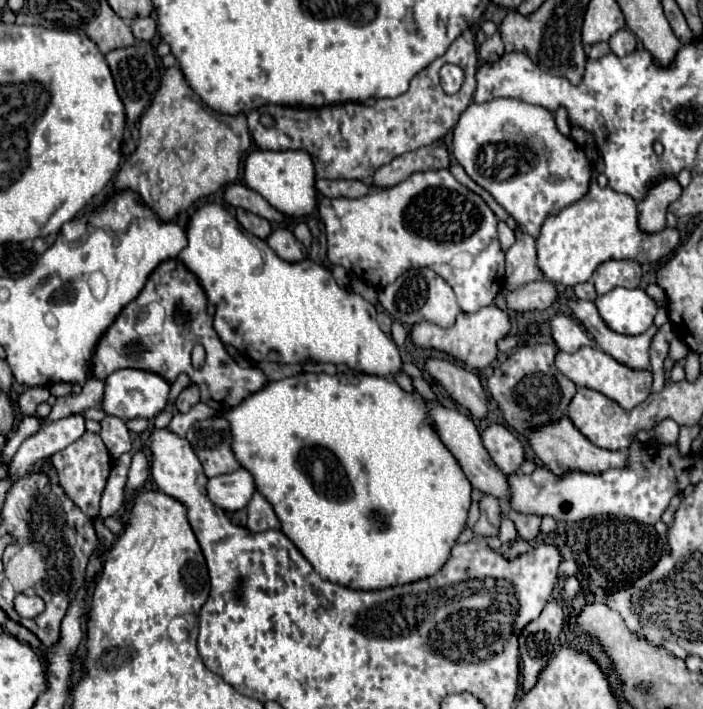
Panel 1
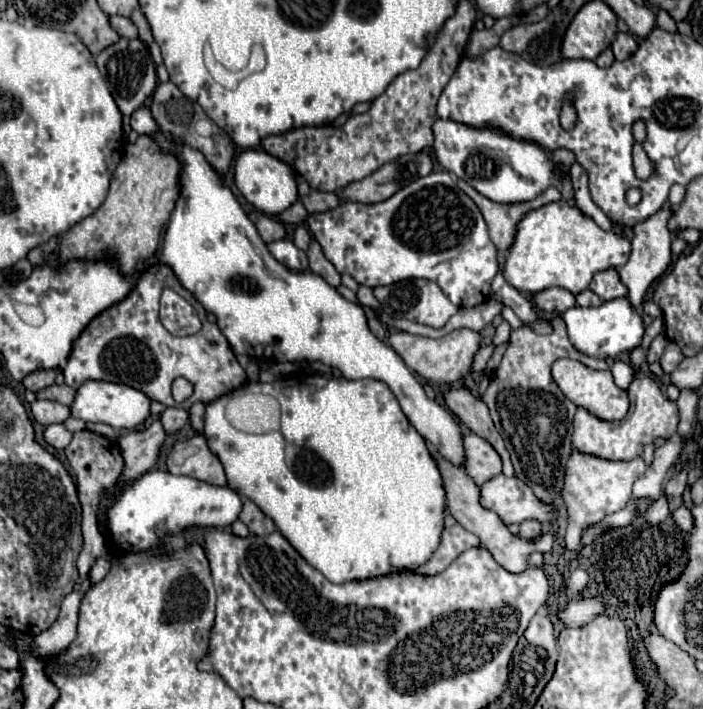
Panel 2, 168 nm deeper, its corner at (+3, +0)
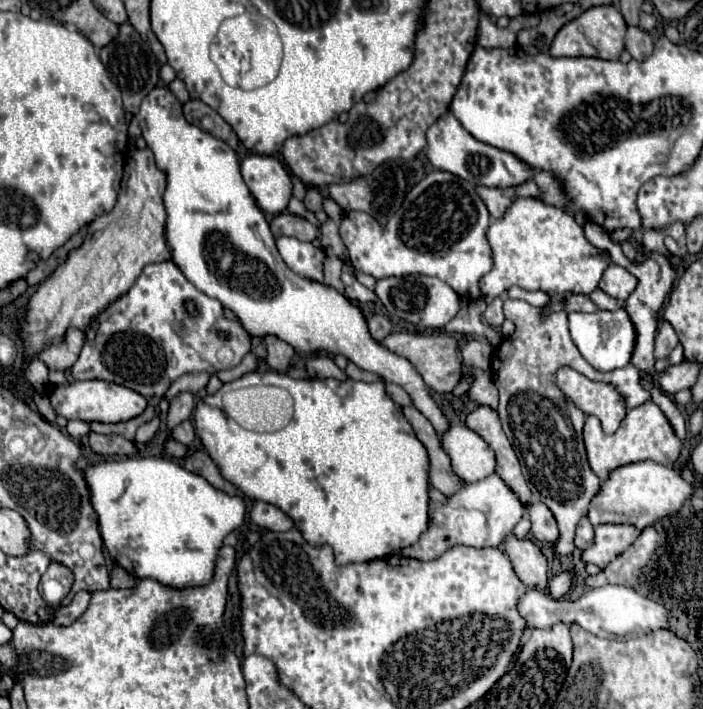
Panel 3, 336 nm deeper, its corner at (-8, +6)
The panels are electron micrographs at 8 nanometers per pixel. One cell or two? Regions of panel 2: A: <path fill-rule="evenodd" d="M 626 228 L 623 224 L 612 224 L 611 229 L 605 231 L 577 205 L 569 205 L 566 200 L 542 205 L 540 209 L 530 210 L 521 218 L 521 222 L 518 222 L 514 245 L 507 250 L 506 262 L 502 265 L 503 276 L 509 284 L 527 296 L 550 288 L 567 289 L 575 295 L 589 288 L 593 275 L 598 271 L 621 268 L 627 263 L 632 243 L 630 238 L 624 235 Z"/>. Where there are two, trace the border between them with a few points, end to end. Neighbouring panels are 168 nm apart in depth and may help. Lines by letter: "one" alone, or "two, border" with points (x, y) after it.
A: one

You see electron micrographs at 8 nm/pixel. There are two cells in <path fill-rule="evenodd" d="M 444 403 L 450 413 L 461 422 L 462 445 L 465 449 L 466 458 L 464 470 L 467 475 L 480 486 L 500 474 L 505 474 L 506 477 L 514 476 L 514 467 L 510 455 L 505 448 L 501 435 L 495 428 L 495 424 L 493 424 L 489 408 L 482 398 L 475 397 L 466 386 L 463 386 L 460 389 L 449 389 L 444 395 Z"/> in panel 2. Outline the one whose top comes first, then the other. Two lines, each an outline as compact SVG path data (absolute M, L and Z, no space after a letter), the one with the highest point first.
M463 386L460 389L449 389L444 395L444 403L461 424L465 424L472 433L483 437L489 441L490 445L493 445L493 448L502 457L502 474L505 474L506 477L514 476L510 455L493 424L489 408L482 398L475 397L466 386Z
M461 424L463 438L462 445L465 449L466 463L464 470L467 475L477 483L485 482L502 474L502 457L483 437L472 433L465 424Z

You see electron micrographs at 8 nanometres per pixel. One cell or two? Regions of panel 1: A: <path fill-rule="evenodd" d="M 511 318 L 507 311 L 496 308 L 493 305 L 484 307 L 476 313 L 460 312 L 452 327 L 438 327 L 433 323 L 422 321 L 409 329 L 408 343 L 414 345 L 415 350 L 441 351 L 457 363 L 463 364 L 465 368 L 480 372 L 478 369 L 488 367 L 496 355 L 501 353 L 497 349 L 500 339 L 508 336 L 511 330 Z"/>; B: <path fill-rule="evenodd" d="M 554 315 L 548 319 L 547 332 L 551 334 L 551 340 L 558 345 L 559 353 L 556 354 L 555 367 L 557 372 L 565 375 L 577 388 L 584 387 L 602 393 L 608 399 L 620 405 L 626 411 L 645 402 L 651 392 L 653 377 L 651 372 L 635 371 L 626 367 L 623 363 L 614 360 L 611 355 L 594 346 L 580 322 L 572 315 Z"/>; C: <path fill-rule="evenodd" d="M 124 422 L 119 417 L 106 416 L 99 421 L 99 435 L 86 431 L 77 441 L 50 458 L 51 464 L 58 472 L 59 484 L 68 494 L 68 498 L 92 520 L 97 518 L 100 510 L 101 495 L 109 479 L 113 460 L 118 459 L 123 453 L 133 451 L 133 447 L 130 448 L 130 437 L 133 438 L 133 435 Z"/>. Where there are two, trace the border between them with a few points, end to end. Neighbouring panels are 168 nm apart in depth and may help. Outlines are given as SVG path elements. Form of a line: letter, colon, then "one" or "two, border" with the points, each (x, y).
A: one
B: two, border (593, 346), (580, 346), (569, 353), (561, 349), (559, 350)
C: two, border (99, 434), (106, 447), (113, 459)

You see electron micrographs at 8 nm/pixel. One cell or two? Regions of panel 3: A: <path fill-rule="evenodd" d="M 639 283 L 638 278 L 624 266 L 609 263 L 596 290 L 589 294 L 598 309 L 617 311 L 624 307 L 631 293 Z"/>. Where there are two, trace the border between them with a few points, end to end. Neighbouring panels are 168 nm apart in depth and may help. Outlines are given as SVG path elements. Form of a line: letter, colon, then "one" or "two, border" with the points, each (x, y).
A: two, border (597, 288), (610, 295), (623, 303)

